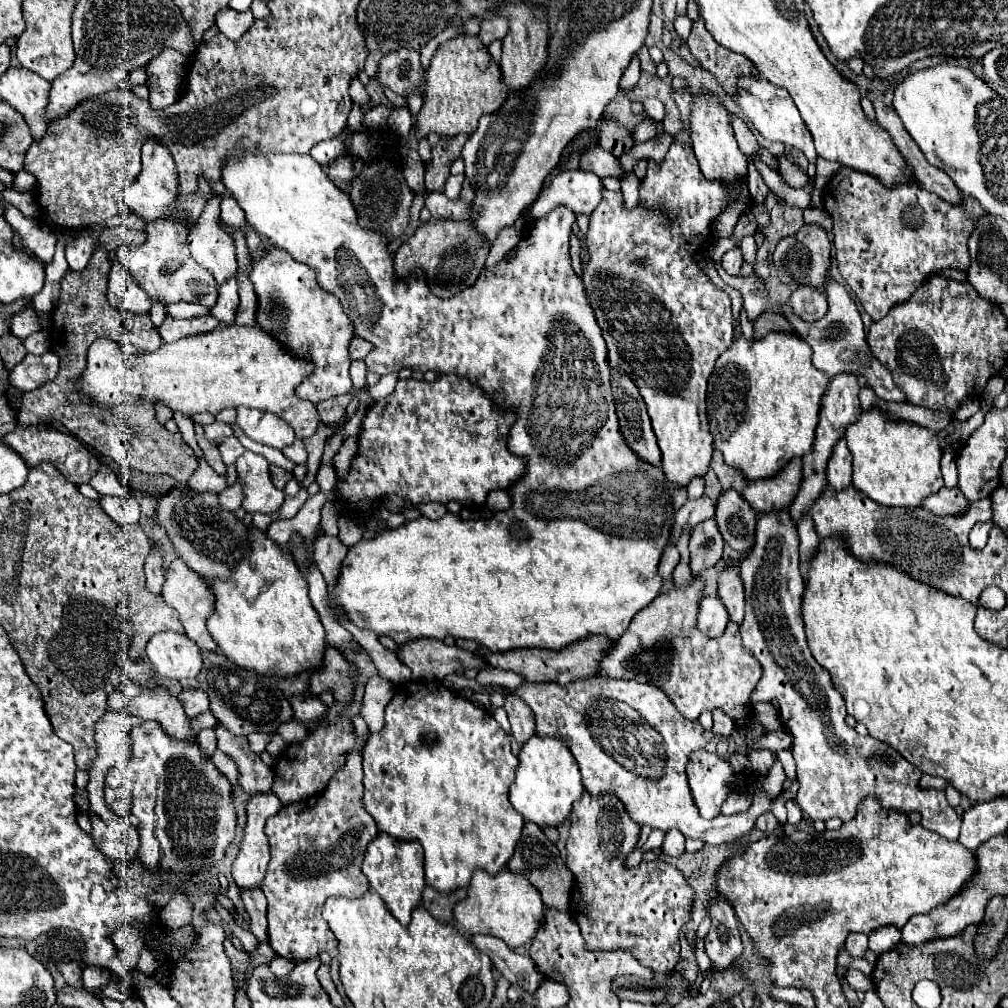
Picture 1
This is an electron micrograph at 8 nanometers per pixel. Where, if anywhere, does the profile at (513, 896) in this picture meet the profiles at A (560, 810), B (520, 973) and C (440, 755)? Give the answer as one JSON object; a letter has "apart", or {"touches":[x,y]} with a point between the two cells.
{"A":"apart","B":{"touches":[495,937]},"C":{"touches":[486,872]}}

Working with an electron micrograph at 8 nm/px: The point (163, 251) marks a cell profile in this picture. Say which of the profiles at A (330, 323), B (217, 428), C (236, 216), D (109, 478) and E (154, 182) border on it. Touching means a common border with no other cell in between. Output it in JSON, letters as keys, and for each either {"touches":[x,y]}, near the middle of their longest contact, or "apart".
{"A":"apart","B":"apart","C":"apart","D":"apart","E":{"touches":[157,218]}}

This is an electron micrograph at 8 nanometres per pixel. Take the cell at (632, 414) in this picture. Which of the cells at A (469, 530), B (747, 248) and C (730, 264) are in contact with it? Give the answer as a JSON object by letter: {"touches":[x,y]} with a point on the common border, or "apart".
{"A":{"touches":[618,425]},"B":"apart","C":"apart"}

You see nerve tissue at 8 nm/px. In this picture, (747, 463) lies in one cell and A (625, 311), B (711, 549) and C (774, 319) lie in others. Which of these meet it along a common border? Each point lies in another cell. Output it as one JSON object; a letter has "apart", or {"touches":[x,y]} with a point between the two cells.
{"A":{"touches":[706,393]},"B":"apart","C":{"touches":[776,331]}}

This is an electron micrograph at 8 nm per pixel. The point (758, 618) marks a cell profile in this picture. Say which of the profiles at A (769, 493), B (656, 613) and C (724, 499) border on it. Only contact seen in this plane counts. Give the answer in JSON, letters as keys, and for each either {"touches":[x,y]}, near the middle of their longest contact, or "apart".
{"A":{"touches":[773,512]},"B":{"touches":[754,658]},"C":{"touches":[754,536]}}

